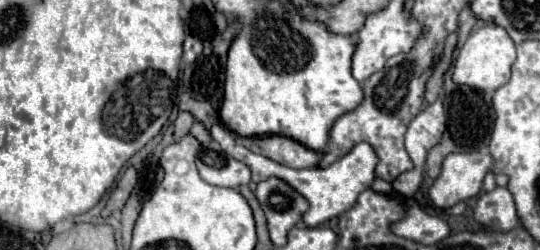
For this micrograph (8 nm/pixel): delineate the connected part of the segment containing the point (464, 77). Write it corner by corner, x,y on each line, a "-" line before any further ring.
488,24
474,30
460,48
452,70
452,80
456,84
470,86
474,90
498,90
500,86
506,84
506,80
510,80
510,68
514,60
516,60
516,44
510,40
508,32
502,26

